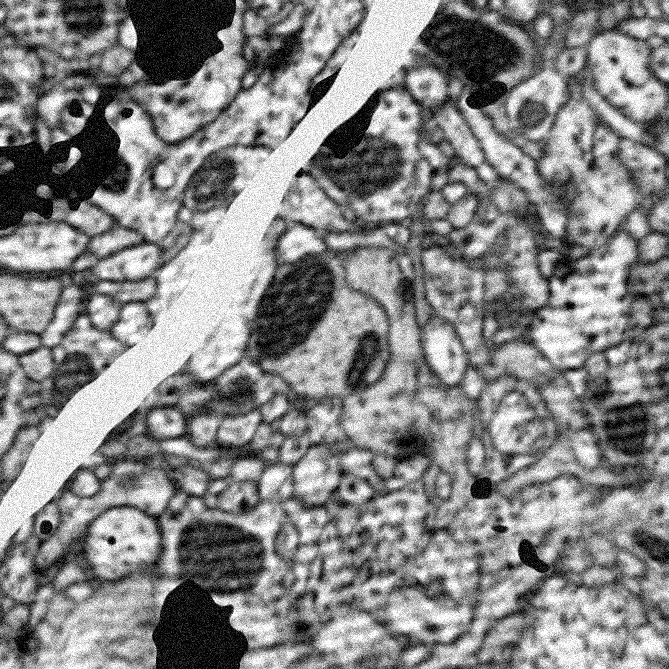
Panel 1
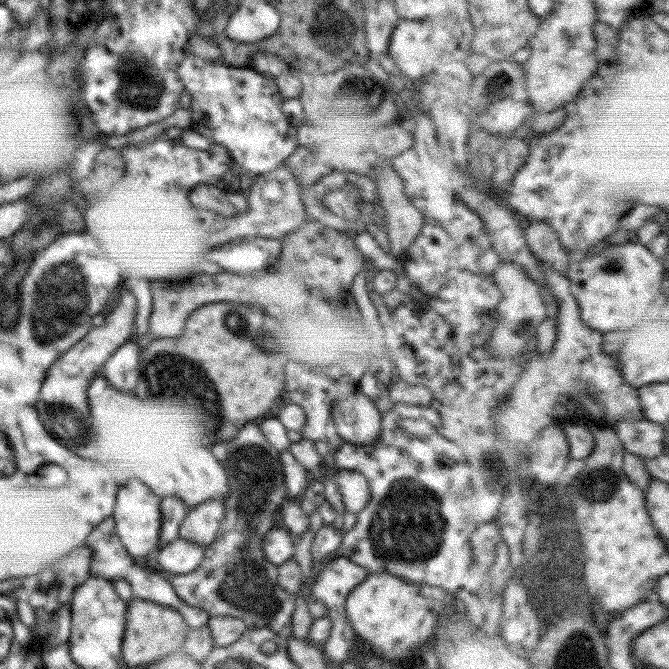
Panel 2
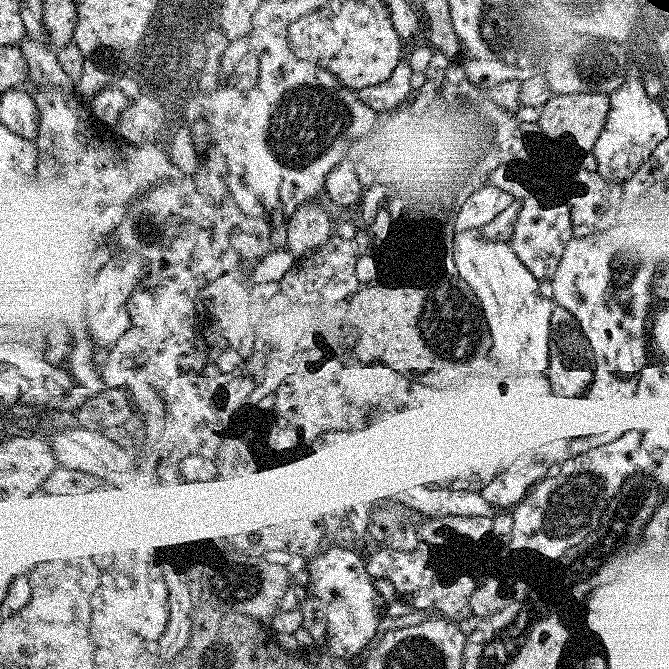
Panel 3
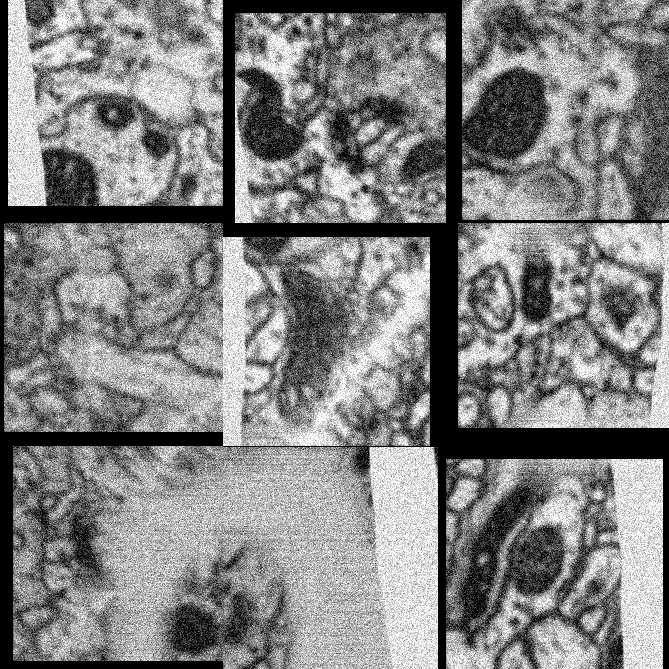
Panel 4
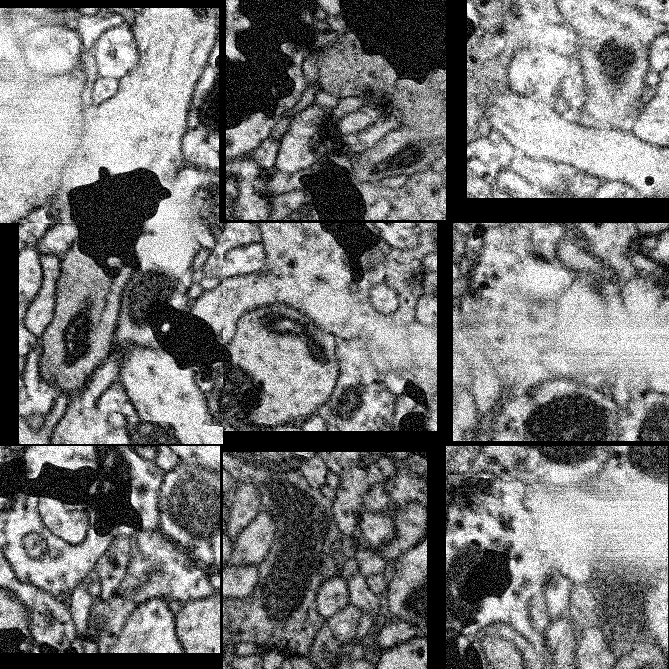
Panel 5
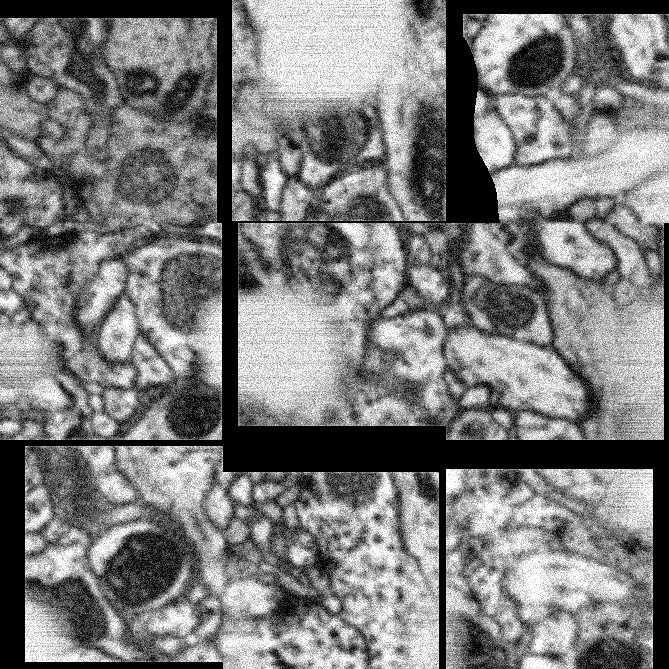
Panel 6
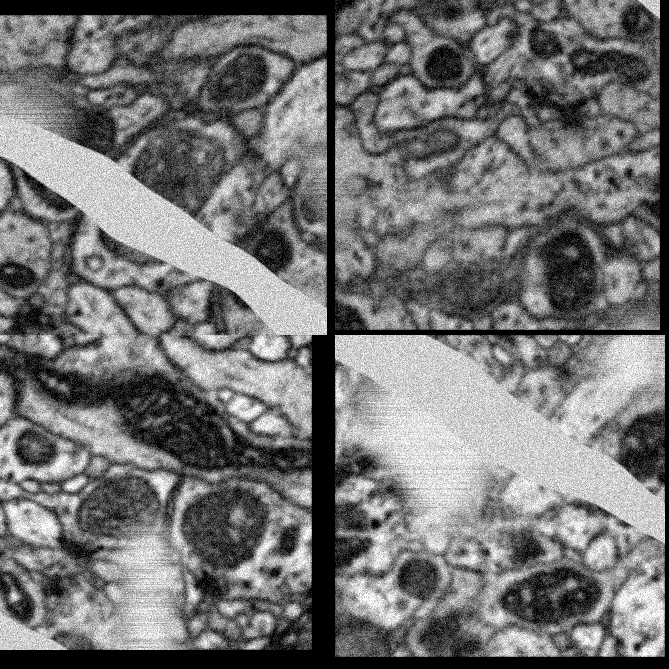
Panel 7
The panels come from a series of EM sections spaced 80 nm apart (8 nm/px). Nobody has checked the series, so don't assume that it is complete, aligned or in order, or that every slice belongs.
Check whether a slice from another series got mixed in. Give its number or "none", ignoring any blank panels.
none

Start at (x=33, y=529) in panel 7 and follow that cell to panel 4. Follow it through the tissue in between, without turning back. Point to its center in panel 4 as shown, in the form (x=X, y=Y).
(x=602, y=569)

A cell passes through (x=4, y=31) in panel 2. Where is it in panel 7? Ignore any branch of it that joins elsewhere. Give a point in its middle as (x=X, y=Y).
(x=269, y=344)

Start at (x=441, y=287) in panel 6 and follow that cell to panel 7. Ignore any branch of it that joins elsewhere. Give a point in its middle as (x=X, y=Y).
(x=342, y=92)

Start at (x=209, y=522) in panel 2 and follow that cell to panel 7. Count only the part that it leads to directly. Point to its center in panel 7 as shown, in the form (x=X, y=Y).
(x=148, y=311)

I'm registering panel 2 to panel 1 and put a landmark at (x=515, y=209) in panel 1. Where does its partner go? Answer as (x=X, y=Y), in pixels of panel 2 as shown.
(x=131, y=159)

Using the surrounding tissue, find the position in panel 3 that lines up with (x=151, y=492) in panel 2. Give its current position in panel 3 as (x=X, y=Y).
(x=523, y=247)

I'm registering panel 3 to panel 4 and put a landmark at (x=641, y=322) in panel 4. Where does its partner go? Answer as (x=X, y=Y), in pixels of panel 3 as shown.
(x=524, y=211)

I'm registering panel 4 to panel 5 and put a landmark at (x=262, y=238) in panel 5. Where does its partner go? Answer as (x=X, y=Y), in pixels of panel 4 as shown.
(x=90, y=25)

